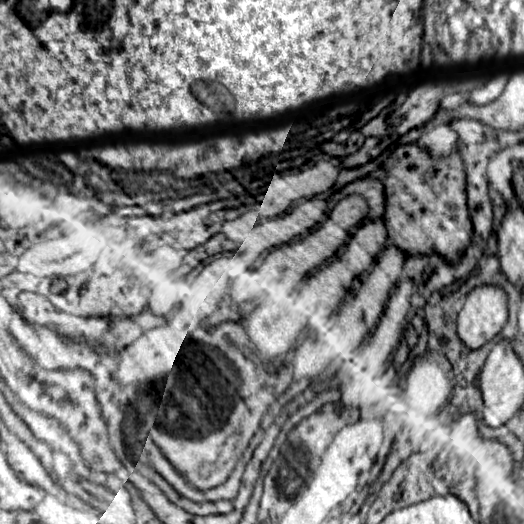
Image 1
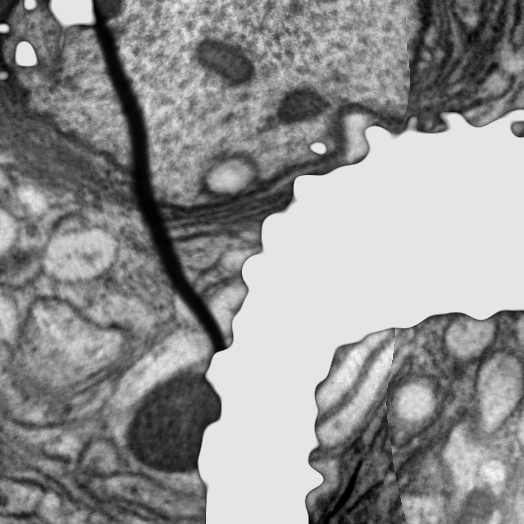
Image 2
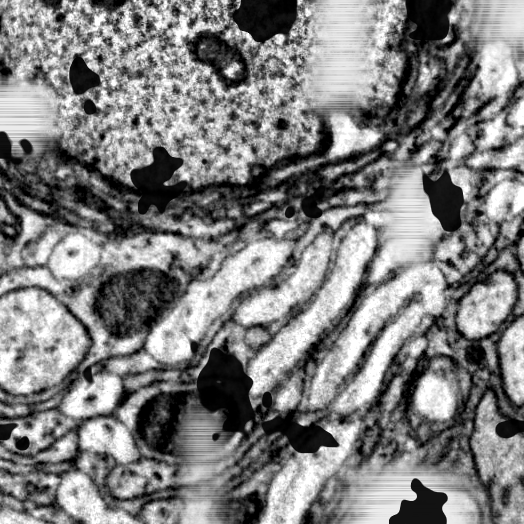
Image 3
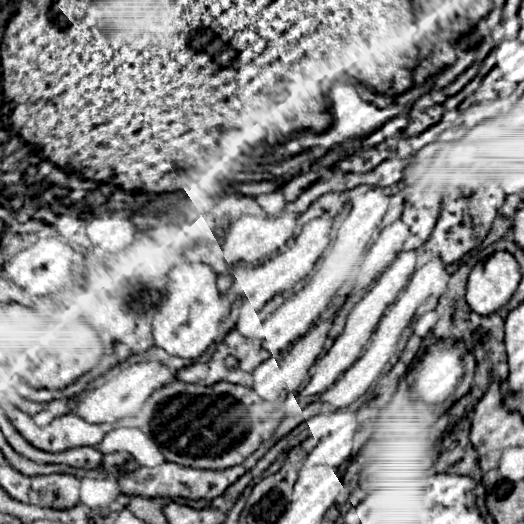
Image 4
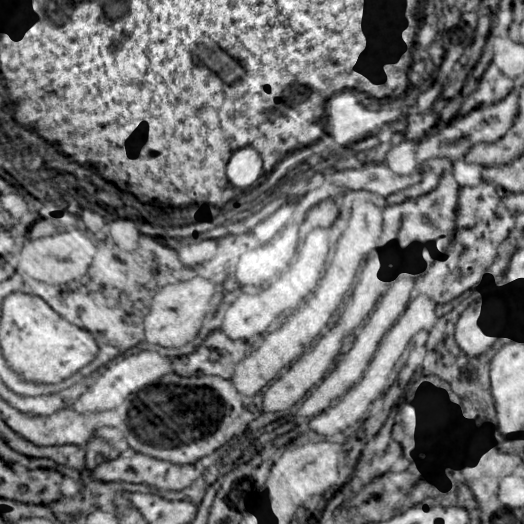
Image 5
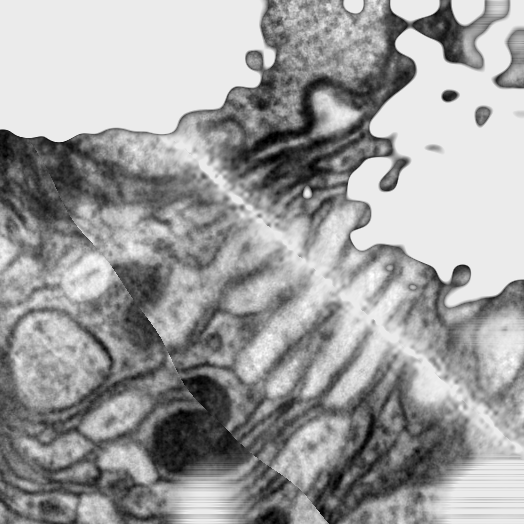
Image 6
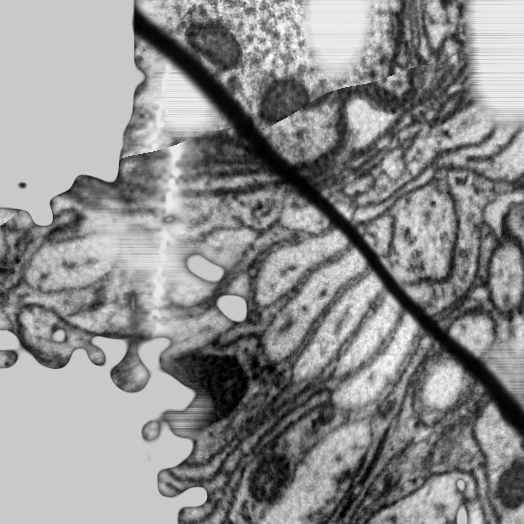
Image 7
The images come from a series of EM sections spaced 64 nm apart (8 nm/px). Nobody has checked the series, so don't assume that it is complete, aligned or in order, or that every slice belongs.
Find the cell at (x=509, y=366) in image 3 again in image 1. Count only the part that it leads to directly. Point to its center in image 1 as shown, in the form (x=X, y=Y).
(x=502, y=380)

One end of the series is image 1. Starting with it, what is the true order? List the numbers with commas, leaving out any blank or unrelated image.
1, 7, 2, 5, 4, 6, 3

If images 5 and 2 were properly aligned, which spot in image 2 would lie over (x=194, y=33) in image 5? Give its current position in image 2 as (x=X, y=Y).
(x=197, y=30)

